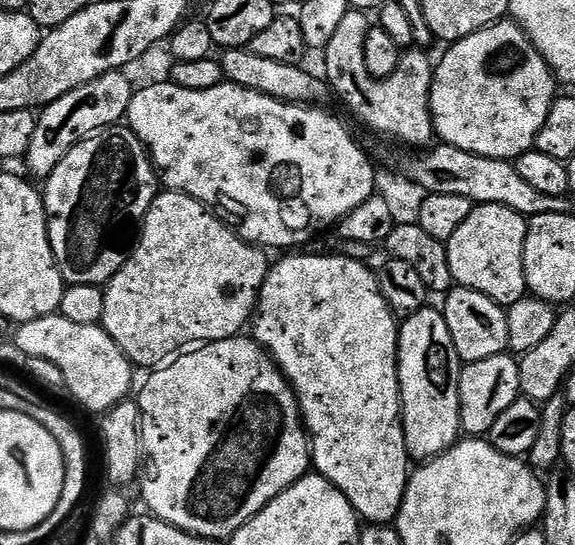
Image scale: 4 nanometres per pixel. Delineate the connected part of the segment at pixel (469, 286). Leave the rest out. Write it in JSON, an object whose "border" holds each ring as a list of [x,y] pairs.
{"border":[[[494,203],[474,206],[467,221],[463,221],[447,244],[454,284],[466,291],[483,293],[503,308],[514,307],[527,295],[523,253],[529,228],[526,216],[509,207]]]}

